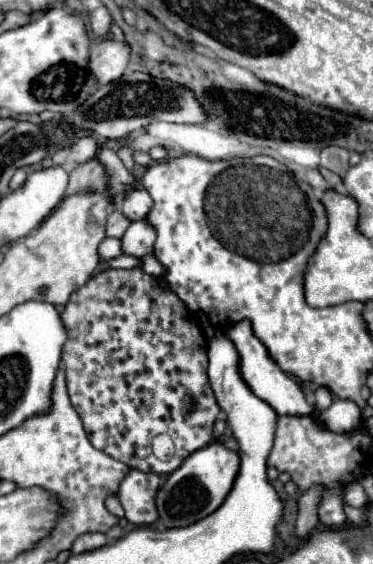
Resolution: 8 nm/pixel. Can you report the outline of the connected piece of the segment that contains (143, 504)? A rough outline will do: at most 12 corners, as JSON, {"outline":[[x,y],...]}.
{"outline":[[130,470],[118,498],[138,526],[158,518],[160,476]]}

